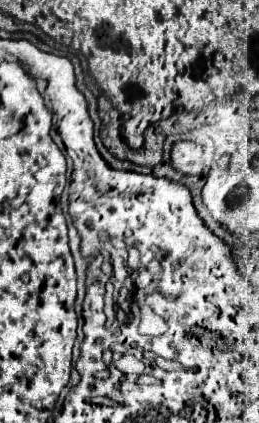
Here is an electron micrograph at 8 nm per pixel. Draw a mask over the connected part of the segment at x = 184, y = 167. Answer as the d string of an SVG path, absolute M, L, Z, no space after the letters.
M185 142L175 144L173 156L171 156L171 166L185 176L199 176L205 168L201 150L203 148L195 146L195 144L185 144Z

